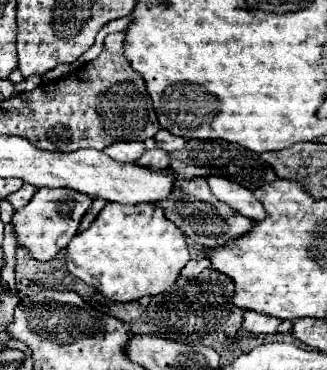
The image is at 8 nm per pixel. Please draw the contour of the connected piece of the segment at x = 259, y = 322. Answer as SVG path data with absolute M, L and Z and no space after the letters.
M246 310L244 314L244 324L242 324L248 332L264 332L264 334L272 334L272 332L278 332L278 326L280 326L280 320L278 318L272 318L272 316L266 316L266 314L260 314L260 312L254 312L254 310Z

